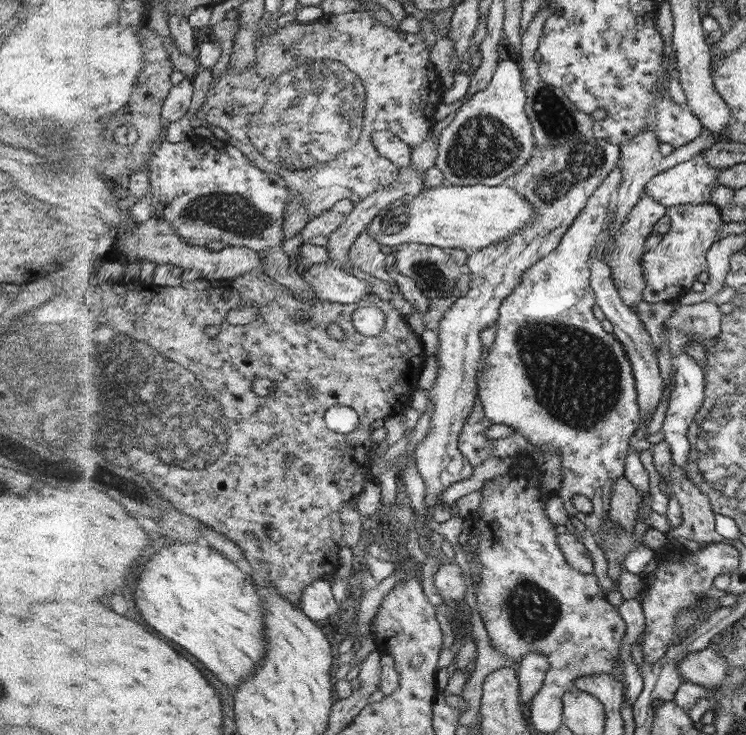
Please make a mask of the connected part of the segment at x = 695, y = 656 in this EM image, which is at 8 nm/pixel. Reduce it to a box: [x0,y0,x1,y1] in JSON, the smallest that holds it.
[678,647,730,686]

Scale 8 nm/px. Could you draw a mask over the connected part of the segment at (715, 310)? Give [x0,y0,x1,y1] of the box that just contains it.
[665,301,721,343]

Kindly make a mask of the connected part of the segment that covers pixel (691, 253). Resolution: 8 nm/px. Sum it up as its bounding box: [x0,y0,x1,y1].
[642,204,723,303]

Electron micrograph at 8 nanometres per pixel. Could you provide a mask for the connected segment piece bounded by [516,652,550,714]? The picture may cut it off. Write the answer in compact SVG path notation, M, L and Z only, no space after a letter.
M541 652L530 653L521 658L516 669L520 687L520 710L528 712L533 696L540 690L544 675L550 668L549 657Z

